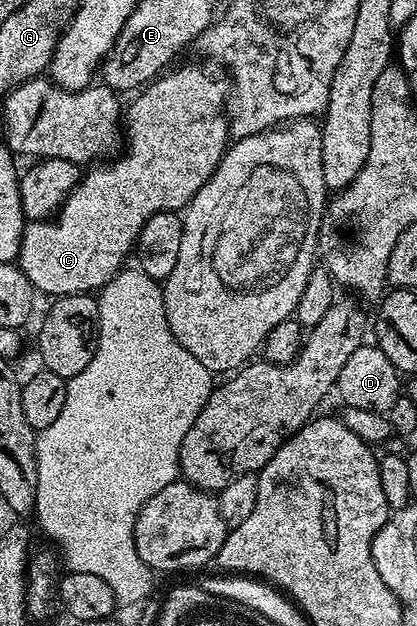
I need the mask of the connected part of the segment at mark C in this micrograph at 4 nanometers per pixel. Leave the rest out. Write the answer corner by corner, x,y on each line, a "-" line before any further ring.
214,61
200,62
204,63
188,63
177,71
169,70
147,84
126,107
128,155
93,166
89,170
93,171
81,178
53,218
37,219
25,226
18,265
41,296
99,292
125,266
124,258
131,251
133,254
146,221
159,211
183,212
219,167
230,146
226,114
226,84
230,76

